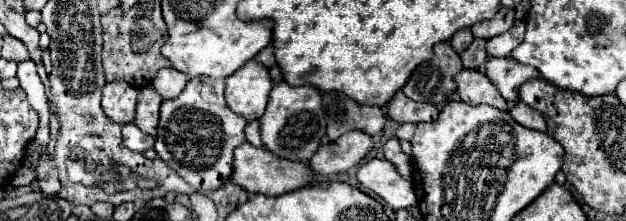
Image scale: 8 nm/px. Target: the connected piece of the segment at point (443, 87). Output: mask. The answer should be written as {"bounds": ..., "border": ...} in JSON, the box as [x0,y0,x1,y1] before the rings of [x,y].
{"bounds":[402,42,462,108],"border":[[[450,42],[434,46],[434,58],[414,68],[402,92],[418,102],[430,102],[442,108],[456,92],[456,76],[462,70],[462,60]]]}

